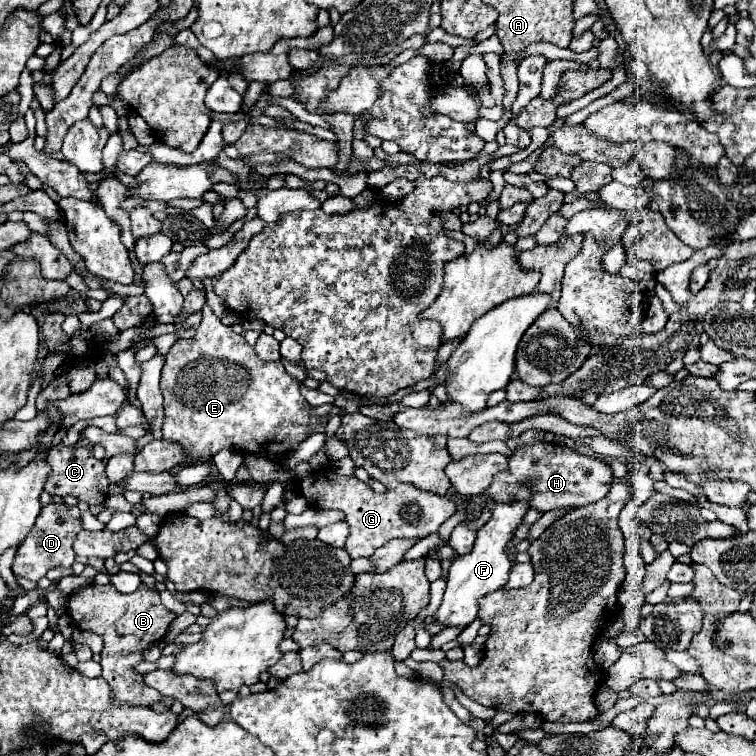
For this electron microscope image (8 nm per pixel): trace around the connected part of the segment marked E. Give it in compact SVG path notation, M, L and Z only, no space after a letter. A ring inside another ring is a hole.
M208 304L202 308L202 322L196 328L194 338L178 340L166 354L160 388L166 410L162 434L172 442L182 444L192 454L192 462L212 460L212 456L222 448L242 450L244 454L282 456L306 440L306 428L318 420L308 416L312 406L302 398L298 380L284 370L284 364L280 360L260 360L244 336L236 334L230 326L224 326Z

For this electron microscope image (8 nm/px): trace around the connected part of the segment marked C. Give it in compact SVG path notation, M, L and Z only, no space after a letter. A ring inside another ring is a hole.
M58 444L50 450L46 462L52 468L52 472L50 472L50 476L46 478L46 484L44 484L44 490L48 494L58 494L58 496L74 494L78 500L84 500L88 504L104 504L104 500L108 498L108 484L110 482L106 480L102 460L96 460L92 456L92 446Z

